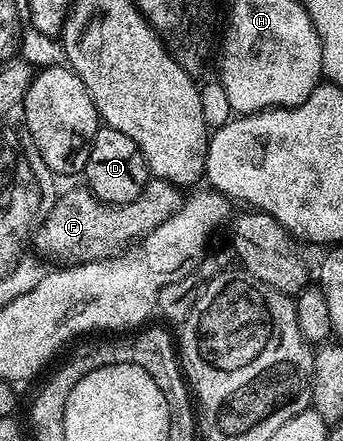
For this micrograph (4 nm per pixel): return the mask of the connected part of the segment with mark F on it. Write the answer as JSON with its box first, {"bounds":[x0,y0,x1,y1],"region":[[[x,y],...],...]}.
{"bounds":[40,179,183,263],"region":[[[156,179],[147,182],[145,190],[128,205],[109,205],[100,201],[88,187],[69,189],[66,193],[64,190],[57,200],[52,202],[50,209],[53,210],[50,211],[49,218],[42,227],[40,224],[41,249],[50,253],[57,263],[80,263],[107,257],[122,243],[130,239],[140,239],[155,227],[159,227],[159,223],[175,215],[182,204],[183,193],[178,186],[172,185],[170,181]]]}

